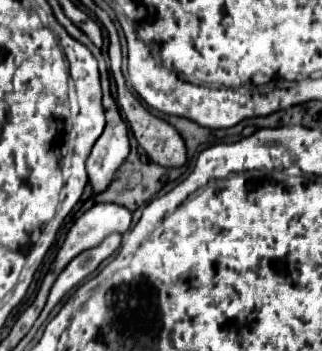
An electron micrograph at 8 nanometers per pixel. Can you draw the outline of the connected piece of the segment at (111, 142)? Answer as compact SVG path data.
M103 77L103 107L107 117L107 127L103 135L93 145L93 151L87 159L87 175L95 193L101 193L111 183L111 177L117 173L119 165L127 159L129 153L129 129L121 119L119 109L109 93L109 81Z

